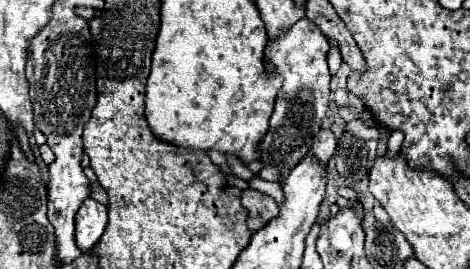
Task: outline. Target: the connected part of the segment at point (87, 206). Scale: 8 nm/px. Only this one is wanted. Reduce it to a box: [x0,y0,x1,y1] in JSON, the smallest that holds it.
[76,197,108,251]

